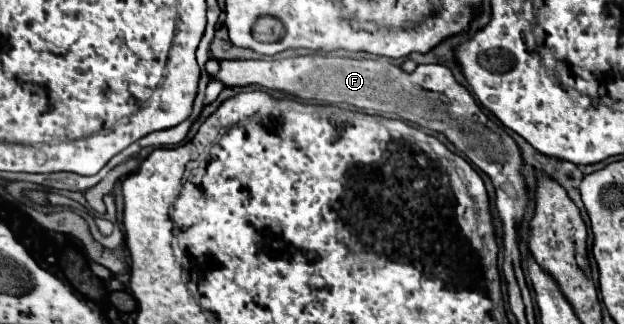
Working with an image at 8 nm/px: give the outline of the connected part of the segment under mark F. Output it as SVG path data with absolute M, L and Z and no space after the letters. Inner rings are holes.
M310 52L310 54L296 54L296 56L288 56L288 58L260 58L260 60L224 60L220 62L220 72L214 74L218 80L224 82L224 86L250 86L250 84L260 84L264 90L280 90L286 94L292 94L296 98L302 100L314 100L320 104L340 104L340 102L348 102L352 106L356 106L358 110L374 110L380 114L396 114L400 120L410 122L410 124L418 124L424 128L430 128L434 132L442 132L456 148L460 154L464 154L468 160L472 160L480 170L484 170L496 188L496 208L498 214L502 218L504 224L504 242L506 248L514 246L516 240L516 224L522 220L522 216L526 214L528 208L528 186L526 180L522 176L522 166L524 166L524 158L522 152L518 148L518 144L512 140L512 136L506 134L506 130L502 126L498 126L496 122L492 122L476 104L474 96L454 80L452 72L446 66L440 64L418 64L414 72L406 72L400 66L382 60L382 58L370 58L370 56L362 56L362 58L348 58L348 56L340 56L340 54L318 54L318 52Z

